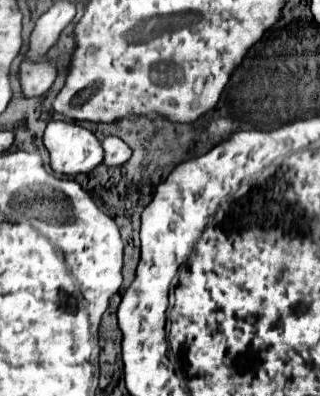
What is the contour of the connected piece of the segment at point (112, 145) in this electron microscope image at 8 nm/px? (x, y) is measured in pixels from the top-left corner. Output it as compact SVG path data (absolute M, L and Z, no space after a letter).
M105 137L101 147L105 151L105 165L123 165L131 157L131 149L119 137Z

